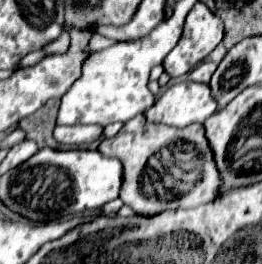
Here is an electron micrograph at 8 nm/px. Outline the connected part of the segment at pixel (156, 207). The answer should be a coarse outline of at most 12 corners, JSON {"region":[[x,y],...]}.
{"region":[[143,114],[99,152],[137,214],[197,208],[221,184],[201,124]]}

